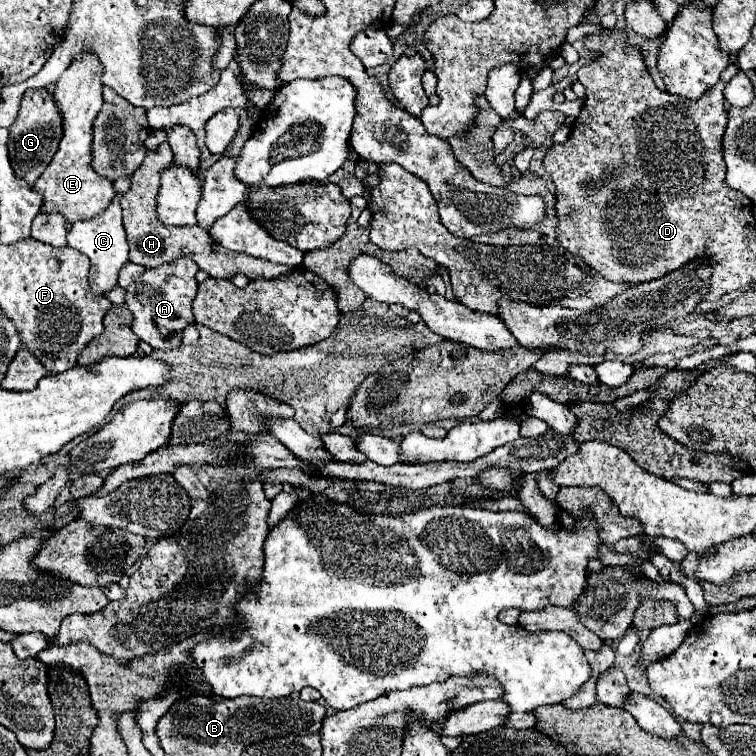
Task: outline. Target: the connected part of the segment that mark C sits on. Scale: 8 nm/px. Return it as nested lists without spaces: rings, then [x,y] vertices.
[[[114,200],[102,214],[92,220],[79,221],[72,225],[67,233],[67,243],[74,250],[82,252],[90,260],[90,286],[94,294],[106,294],[118,284],[118,272],[128,262],[128,242],[126,230],[122,224],[122,208],[120,202]]]

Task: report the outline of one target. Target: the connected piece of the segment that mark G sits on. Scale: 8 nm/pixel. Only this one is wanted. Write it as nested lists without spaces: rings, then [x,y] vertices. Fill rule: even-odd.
[[[30,88],[22,98],[22,106],[20,106],[16,122],[8,130],[10,130],[8,152],[12,158],[12,168],[18,178],[26,180],[28,184],[34,184],[34,180],[44,172],[44,168],[50,164],[50,160],[58,152],[60,136],[64,132],[60,110],[56,108],[52,92]]]

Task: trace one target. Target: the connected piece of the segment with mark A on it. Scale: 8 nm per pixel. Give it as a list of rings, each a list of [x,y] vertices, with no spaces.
[[[180,258],[174,264],[146,270],[126,288],[126,306],[134,314],[130,328],[140,340],[148,342],[152,348],[174,348],[182,342],[182,330],[194,322],[192,300],[198,292],[196,272],[198,266],[192,260]]]

